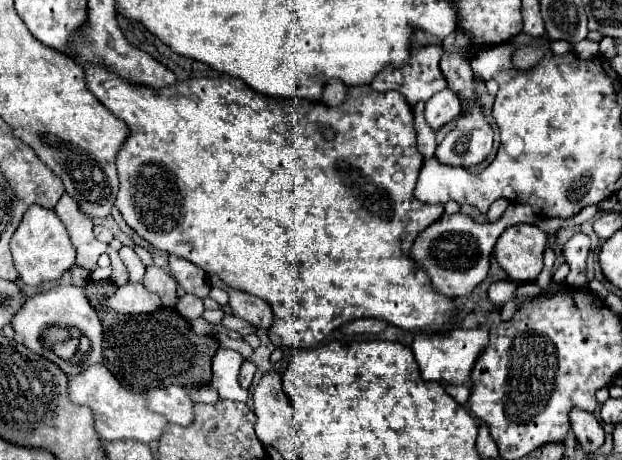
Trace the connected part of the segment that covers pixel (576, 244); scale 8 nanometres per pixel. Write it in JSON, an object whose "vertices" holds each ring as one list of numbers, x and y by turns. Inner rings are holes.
{"vertices":[[582,232,574,234,566,246,564,246,564,258,570,264,570,274,568,274,568,284,572,288,578,288,580,284,588,284,586,280,586,256,588,256,588,248,590,248,590,238]]}

